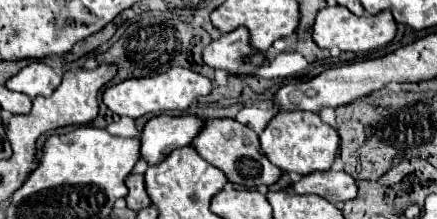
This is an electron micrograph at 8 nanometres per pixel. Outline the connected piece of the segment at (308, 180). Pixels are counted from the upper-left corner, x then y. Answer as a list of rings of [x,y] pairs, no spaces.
[[[314,171],[302,175],[300,181],[290,183],[288,191],[292,193],[314,193],[332,203],[348,201],[356,197],[356,181],[344,171]]]

